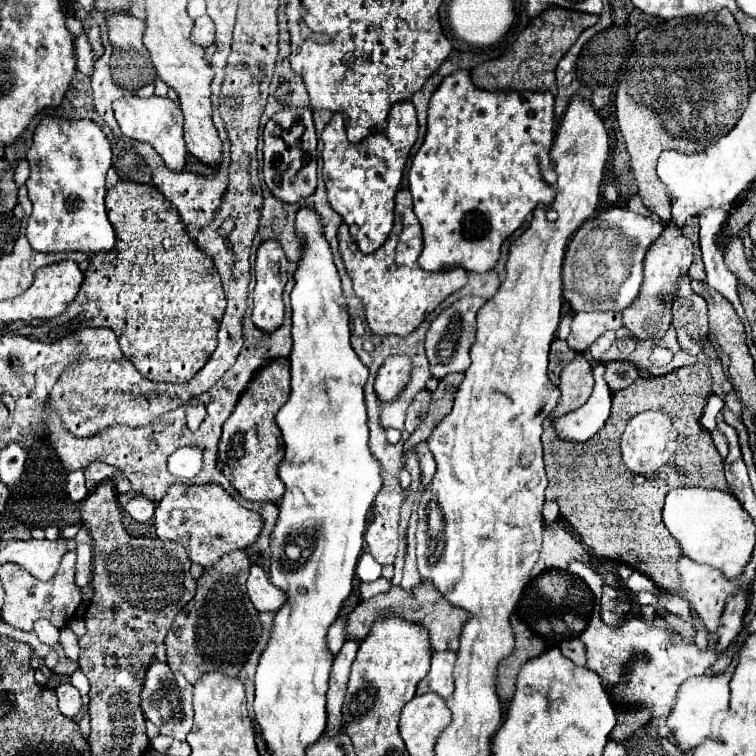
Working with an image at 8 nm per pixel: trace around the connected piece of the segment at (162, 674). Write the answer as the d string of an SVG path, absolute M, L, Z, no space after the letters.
M152 661L148 667L144 689L142 689L142 711L148 721L152 721L162 735L170 735L178 741L184 741L192 729L192 685L182 677L182 673L172 673L168 663Z

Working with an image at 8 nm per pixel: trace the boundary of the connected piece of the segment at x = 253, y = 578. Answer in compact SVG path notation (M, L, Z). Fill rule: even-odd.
M252 565L250 569L248 595L258 611L276 613L286 603L286 593L282 593L282 589L278 589L276 585L272 585L264 569L258 565Z

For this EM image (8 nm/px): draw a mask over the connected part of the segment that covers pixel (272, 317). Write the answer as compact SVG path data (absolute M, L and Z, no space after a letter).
M268 239L258 247L258 255L256 255L256 287L254 287L254 293L252 293L252 323L264 333L276 331L284 321L282 291L284 291L284 285L288 281L288 269L290 269L290 263L288 263L282 247L278 245L278 241Z

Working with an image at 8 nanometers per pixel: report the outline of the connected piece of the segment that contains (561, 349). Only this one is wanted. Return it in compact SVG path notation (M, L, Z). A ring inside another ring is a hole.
M556 339L556 341L552 343L552 349L550 349L550 379L552 379L554 383L558 381L560 371L562 371L574 357L576 357L576 351L572 351L566 341Z

